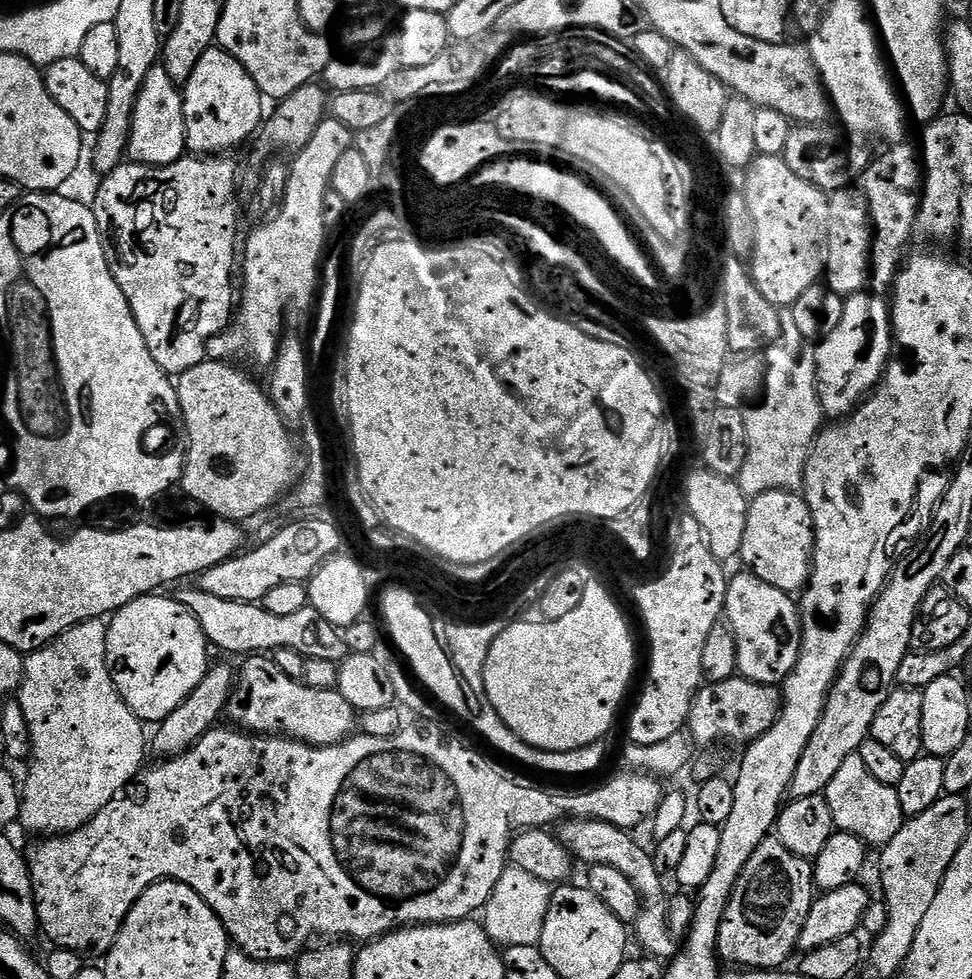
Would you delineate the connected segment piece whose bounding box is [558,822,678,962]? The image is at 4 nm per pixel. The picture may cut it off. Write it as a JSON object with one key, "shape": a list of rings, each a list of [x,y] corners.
{"shape":[[[564,822],[559,825],[558,839],[567,852],[572,853],[584,866],[614,866],[618,874],[623,874],[634,886],[634,890],[642,901],[640,913],[634,921],[634,940],[645,948],[649,957],[661,962],[671,961],[678,951],[677,937],[673,936],[668,925],[669,889],[664,889],[665,877],[656,864],[655,855],[648,852],[635,840],[633,833],[627,828],[619,828],[613,824],[599,822]]]}

